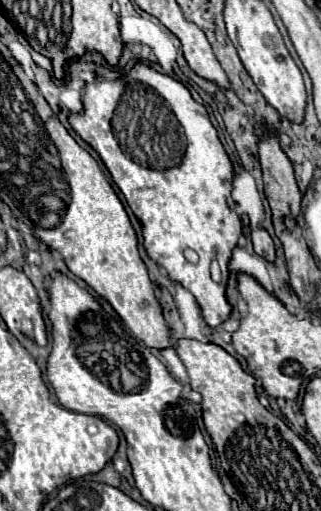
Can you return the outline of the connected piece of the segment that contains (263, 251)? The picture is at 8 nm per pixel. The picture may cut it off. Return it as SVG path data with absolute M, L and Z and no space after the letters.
M251 227L251 239L253 239L255 253L261 255L261 257L265 257L269 262L274 262L275 247L273 247L271 235L263 227Z

